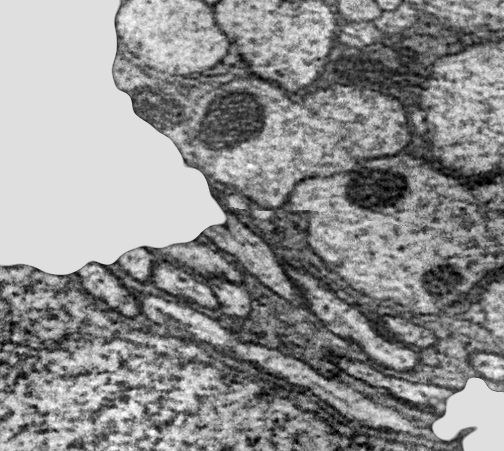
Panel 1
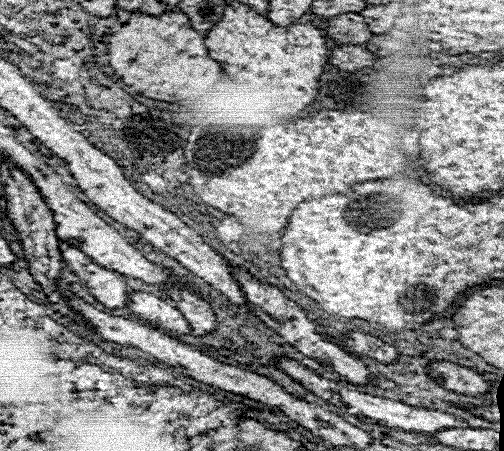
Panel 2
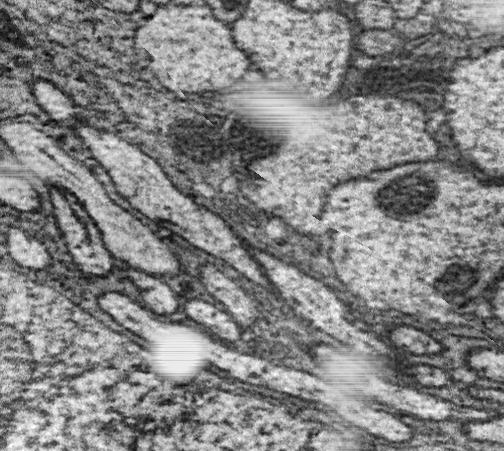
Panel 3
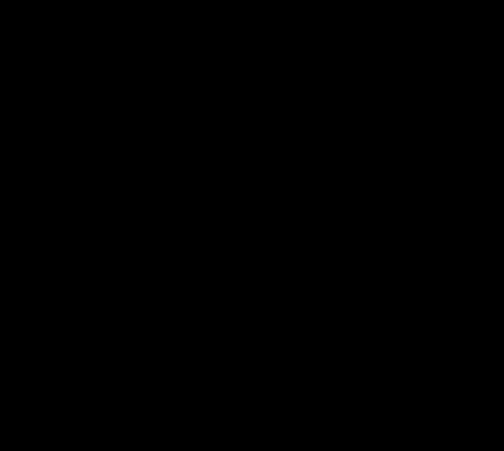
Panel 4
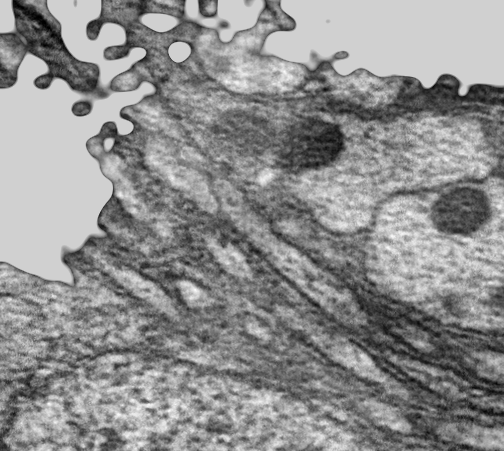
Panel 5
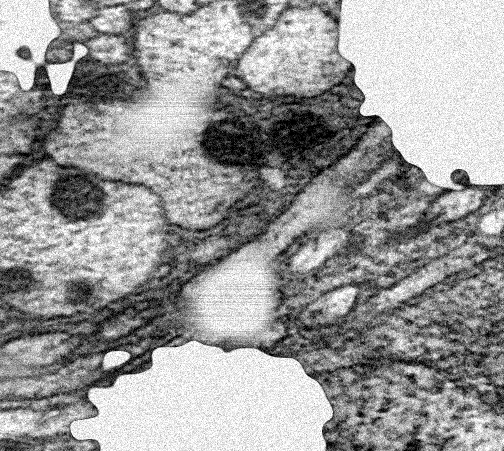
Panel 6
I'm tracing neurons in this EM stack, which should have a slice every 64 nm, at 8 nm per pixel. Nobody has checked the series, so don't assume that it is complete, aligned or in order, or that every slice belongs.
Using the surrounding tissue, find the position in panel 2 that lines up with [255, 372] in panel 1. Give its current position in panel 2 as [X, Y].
[226, 394]

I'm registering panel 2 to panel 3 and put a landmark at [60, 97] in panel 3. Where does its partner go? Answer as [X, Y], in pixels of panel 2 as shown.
[20, 88]

